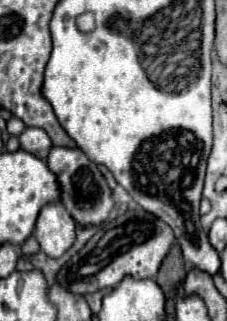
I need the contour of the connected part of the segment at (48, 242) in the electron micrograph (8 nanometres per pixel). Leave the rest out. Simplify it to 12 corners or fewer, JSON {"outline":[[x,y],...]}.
{"outline":[[59,201],[41,209],[33,235],[59,259],[75,243],[75,219]]}

